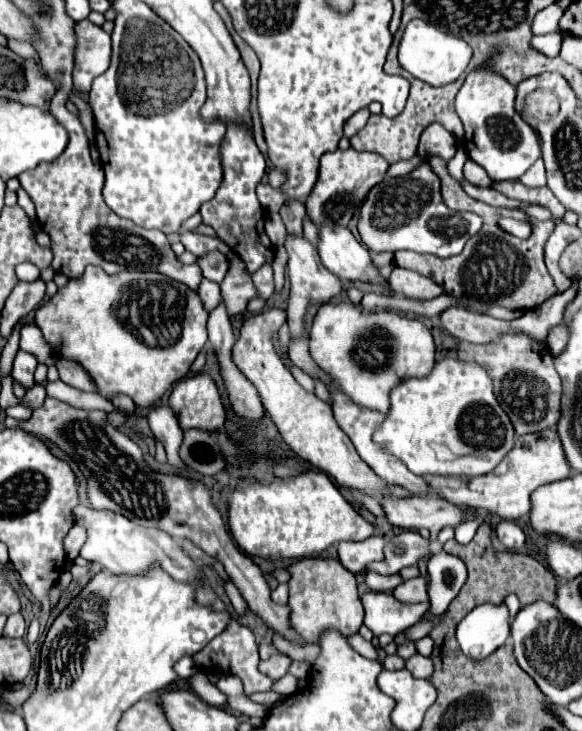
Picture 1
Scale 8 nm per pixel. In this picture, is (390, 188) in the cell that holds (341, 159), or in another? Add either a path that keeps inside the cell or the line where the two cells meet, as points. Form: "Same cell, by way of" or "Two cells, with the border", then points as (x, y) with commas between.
Two cells, with the border (359, 211), (361, 211), (361, 207), (364, 205), (372, 188), (375, 188), (389, 176)

